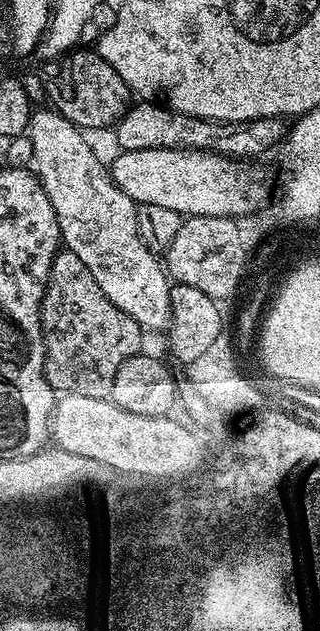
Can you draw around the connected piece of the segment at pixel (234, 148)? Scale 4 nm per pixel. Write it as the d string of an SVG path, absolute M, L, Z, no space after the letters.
M137 102L117 121L117 148L131 150L159 150L160 148L186 148L217 152L234 160L246 161L261 156L268 148L282 143L287 135L287 124L280 116L255 118L245 124L224 124L218 120L204 120L187 114L172 112L164 104L156 102Z

